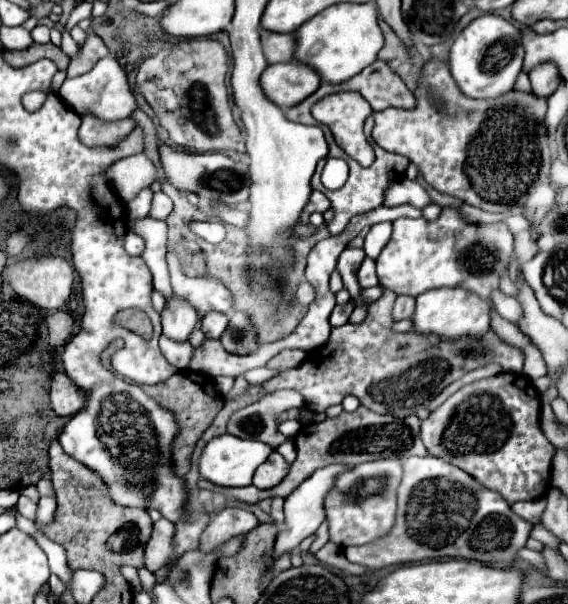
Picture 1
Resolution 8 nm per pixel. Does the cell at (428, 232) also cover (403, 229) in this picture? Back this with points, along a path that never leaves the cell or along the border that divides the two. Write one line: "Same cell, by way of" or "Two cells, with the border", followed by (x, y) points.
Same cell, by way of (416, 230)

